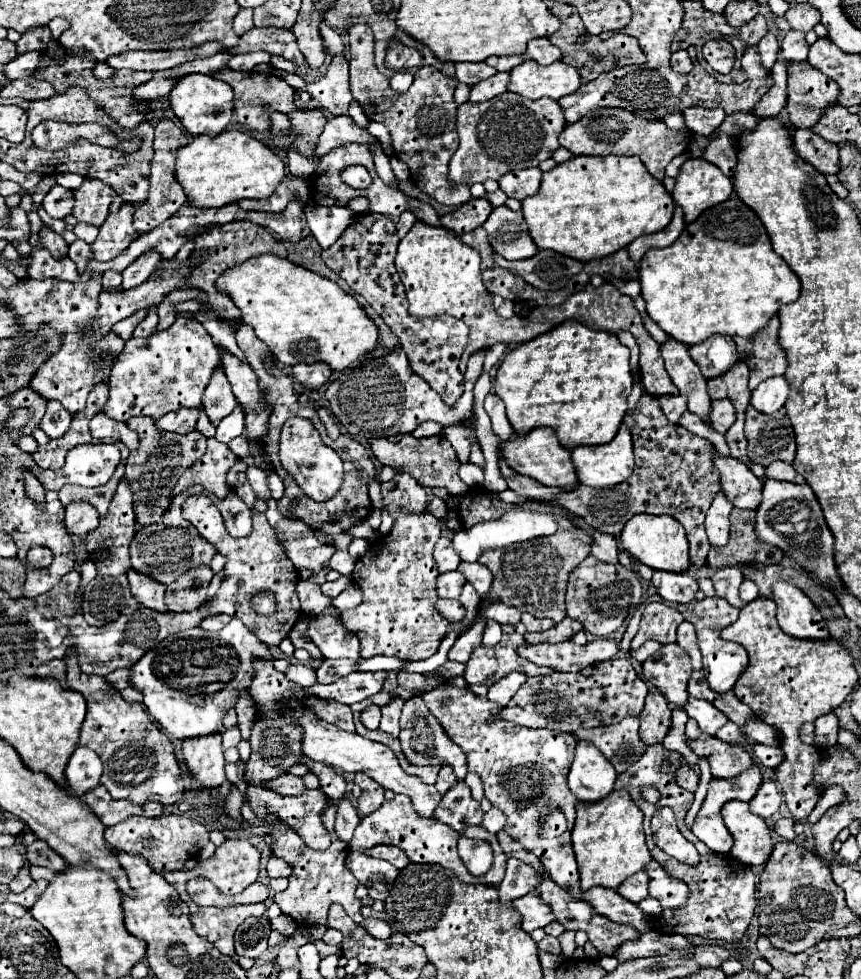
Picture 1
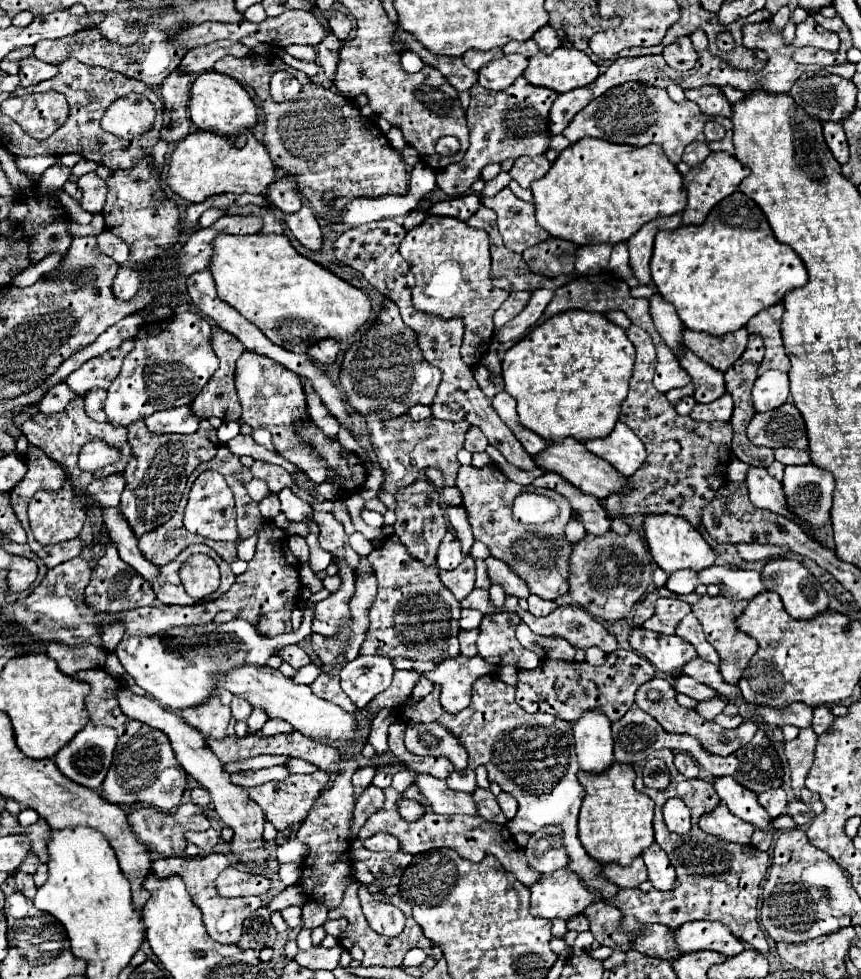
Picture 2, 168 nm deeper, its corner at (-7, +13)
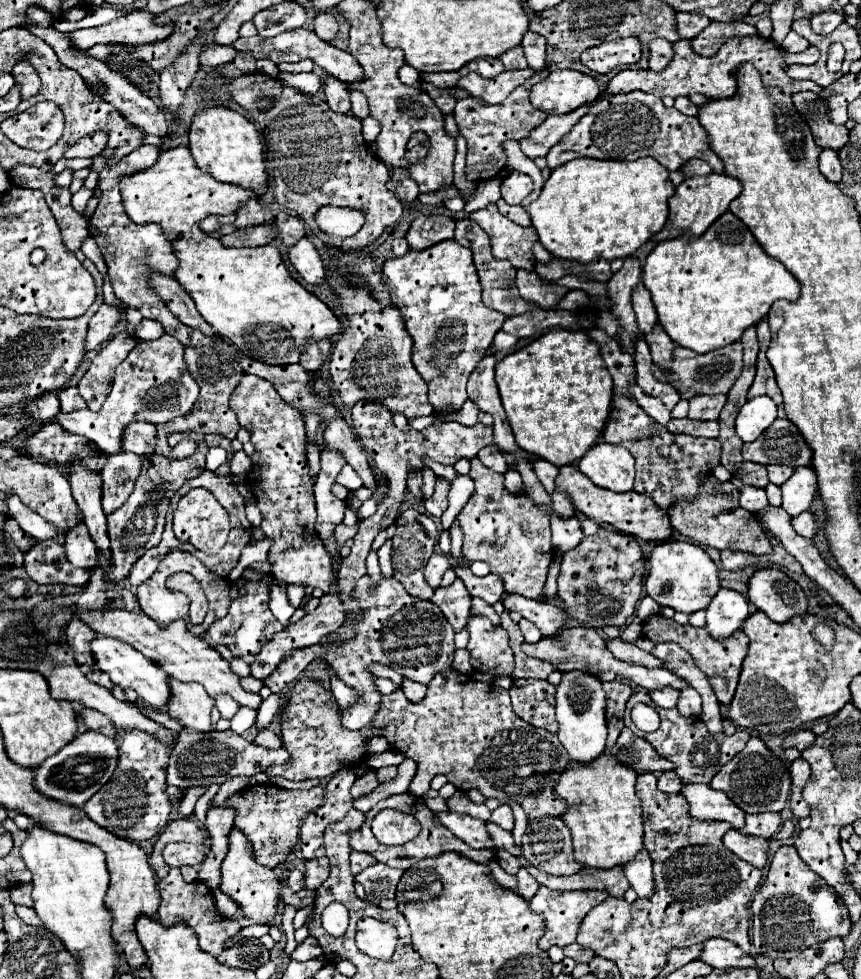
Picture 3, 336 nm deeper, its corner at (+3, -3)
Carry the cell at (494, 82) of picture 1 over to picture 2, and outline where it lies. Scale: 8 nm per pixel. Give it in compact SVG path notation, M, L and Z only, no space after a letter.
M510 54L490 64L484 64L478 70L478 84L488 90L504 90L508 88L528 66L528 58L520 54Z

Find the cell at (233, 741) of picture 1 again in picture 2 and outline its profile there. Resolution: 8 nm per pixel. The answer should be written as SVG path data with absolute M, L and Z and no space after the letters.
M234 698L230 708L232 708L232 716L234 716L236 722L244 722L250 716L250 712L252 712L252 706L246 700L242 700L242 698Z

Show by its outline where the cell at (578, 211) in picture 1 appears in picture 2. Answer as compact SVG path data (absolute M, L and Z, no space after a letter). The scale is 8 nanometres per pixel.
M584 138L562 150L552 168L530 186L536 206L536 222L550 236L570 240L576 246L618 244L626 242L646 222L658 216L680 214L686 206L686 190L676 166L666 158L660 146L634 148L628 144L612 144L600 138Z

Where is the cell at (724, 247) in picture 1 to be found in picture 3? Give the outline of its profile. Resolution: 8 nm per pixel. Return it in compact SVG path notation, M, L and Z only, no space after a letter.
M732 212L722 214L702 236L692 236L686 240L684 234L678 238L658 242L652 254L646 258L642 282L652 294L652 302L658 312L658 322L662 324L666 334L678 346L690 348L698 354L706 354L710 350L724 348L740 340L742 332L758 324L776 300L798 300L800 296L798 280L786 270L786 266L780 260L764 252L764 248L756 242L748 226L742 220L738 220Z

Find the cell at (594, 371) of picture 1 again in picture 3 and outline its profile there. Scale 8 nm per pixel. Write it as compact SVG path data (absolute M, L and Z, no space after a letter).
M564 328L548 330L528 346L504 356L496 364L496 384L508 422L516 436L516 444L522 450L536 454L560 468L578 462L596 442L600 442L610 412L614 384L608 368L604 368L600 348L590 336L586 336L586 332Z

